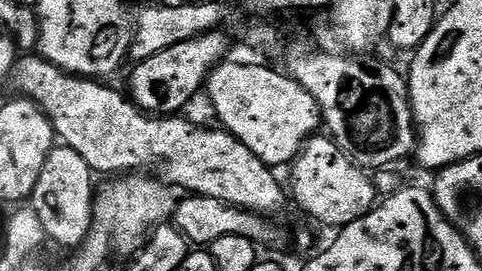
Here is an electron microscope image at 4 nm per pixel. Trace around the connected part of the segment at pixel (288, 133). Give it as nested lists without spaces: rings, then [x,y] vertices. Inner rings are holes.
[[[229,62],[217,64],[205,86],[205,93],[208,93],[213,109],[221,121],[220,126],[242,141],[251,153],[255,153],[269,167],[280,169],[285,164],[286,166],[292,164],[306,143],[322,130],[321,107],[315,101],[315,97],[311,97],[311,93],[307,93],[307,89],[303,89],[299,81],[295,81],[280,70],[277,72],[269,67]]]

